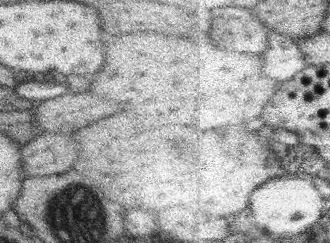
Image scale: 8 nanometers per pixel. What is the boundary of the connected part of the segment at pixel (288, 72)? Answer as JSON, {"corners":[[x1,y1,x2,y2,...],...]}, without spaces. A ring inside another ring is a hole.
{"corners":[[271,31,269,41,269,49,263,53,263,71,269,77,279,82,289,81,309,66,293,37]]}

